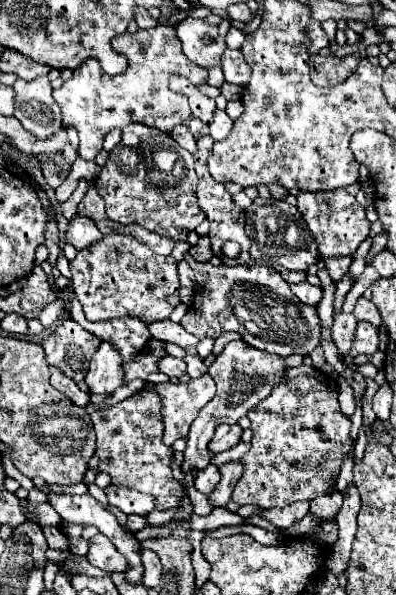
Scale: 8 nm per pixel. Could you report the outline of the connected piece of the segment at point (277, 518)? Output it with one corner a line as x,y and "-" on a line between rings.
295,502
289,504
287,508
271,508
271,510
261,510
261,516
269,522
273,522
275,526
287,530
289,526
293,526
295,522
299,522
303,516
307,516
307,508
309,502

